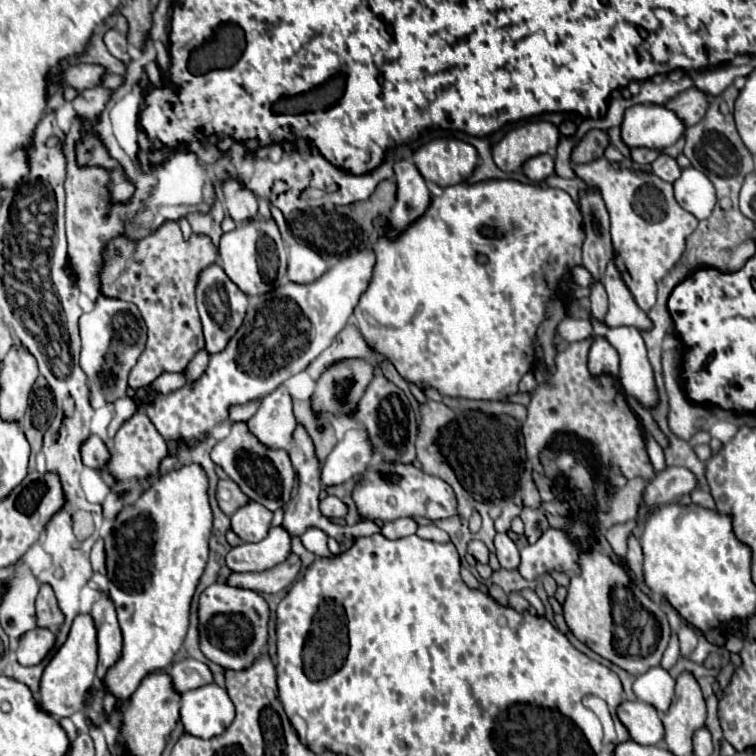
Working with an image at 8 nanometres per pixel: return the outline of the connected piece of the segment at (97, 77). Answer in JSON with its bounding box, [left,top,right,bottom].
[61,64,105,90]

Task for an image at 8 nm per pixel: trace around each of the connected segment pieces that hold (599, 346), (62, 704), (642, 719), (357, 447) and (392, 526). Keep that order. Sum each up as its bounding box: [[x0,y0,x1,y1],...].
[[589,336,619,375],[39,614,97,718],[617,700,663,744],[321,428,373,486],[381,518,417,540]]

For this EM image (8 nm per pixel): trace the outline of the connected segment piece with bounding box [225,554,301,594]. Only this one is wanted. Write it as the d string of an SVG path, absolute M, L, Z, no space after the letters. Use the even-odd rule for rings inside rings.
M289 554L285 562L269 568L269 570L263 570L263 572L243 572L243 574L237 574L237 572L231 572L227 582L229 586L235 586L235 588L245 588L245 590L253 590L253 592L279 592L287 586L293 584L295 576L299 574L299 568L301 568L301 560L295 556L295 554Z

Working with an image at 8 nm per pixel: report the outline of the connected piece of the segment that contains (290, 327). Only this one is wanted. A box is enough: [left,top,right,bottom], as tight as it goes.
[145,250,375,448]

